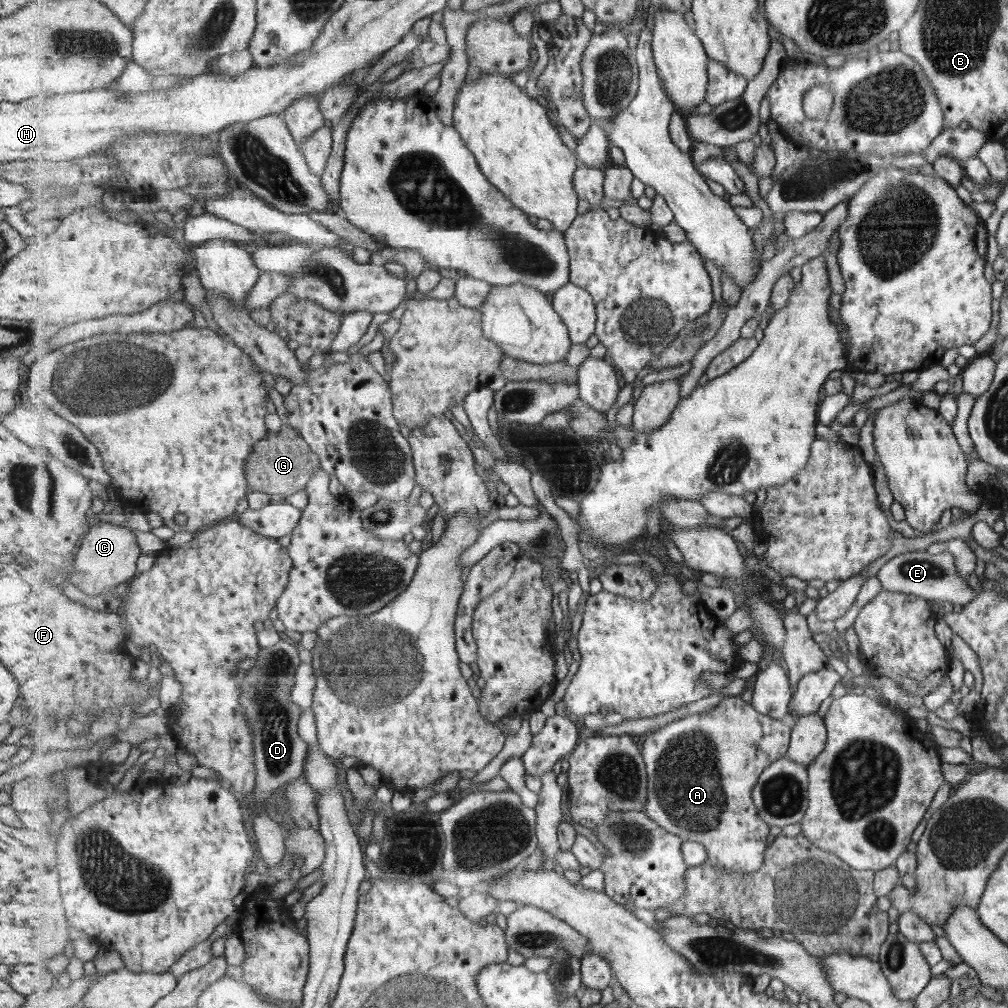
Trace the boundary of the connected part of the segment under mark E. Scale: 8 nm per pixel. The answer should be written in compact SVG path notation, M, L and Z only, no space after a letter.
M926 551L897 554L881 565L877 577L883 591L911 594L927 601L943 601L947 607L954 604L966 606L978 593L975 582L957 575L953 557L945 551L937 554L928 554Z

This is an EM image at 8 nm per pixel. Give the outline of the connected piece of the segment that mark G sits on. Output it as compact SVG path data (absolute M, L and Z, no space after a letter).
M283 423L281 432L271 433L254 446L254 452L245 462L245 474L247 484L251 491L263 492L266 494L281 494L287 499L288 496L301 490L306 490L316 470L322 468L320 456L312 451L312 448L303 444L302 439L297 435L295 429L288 423Z

